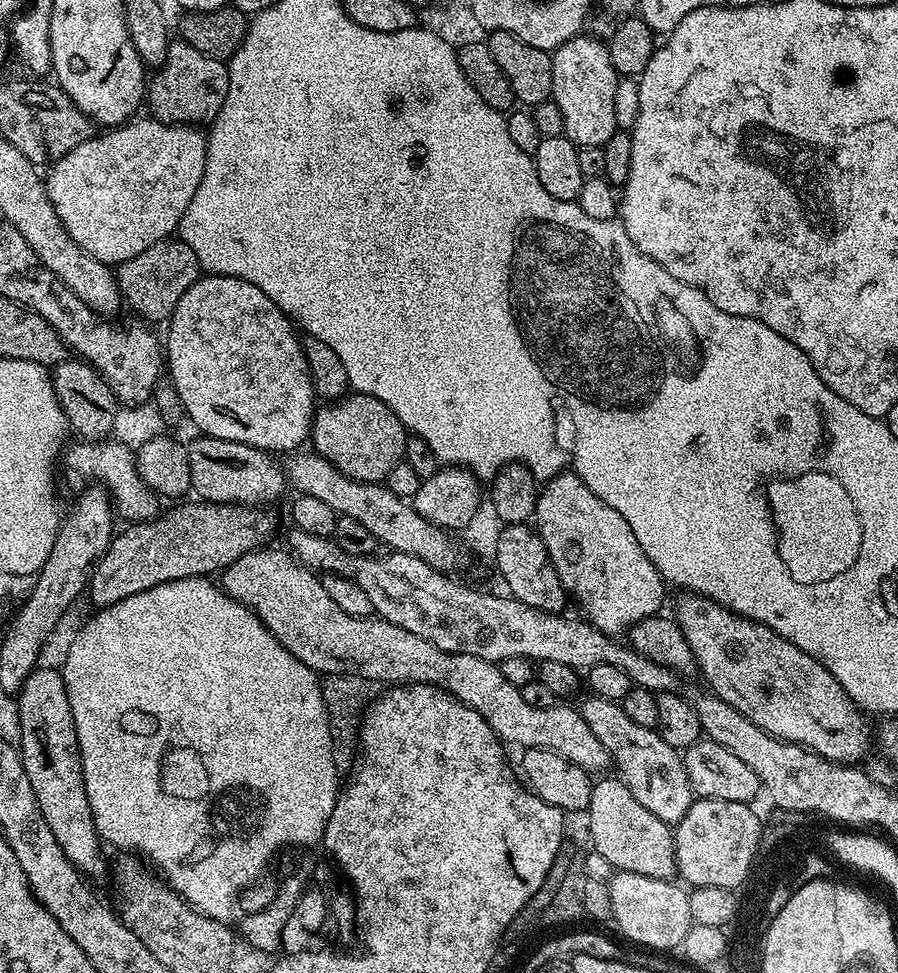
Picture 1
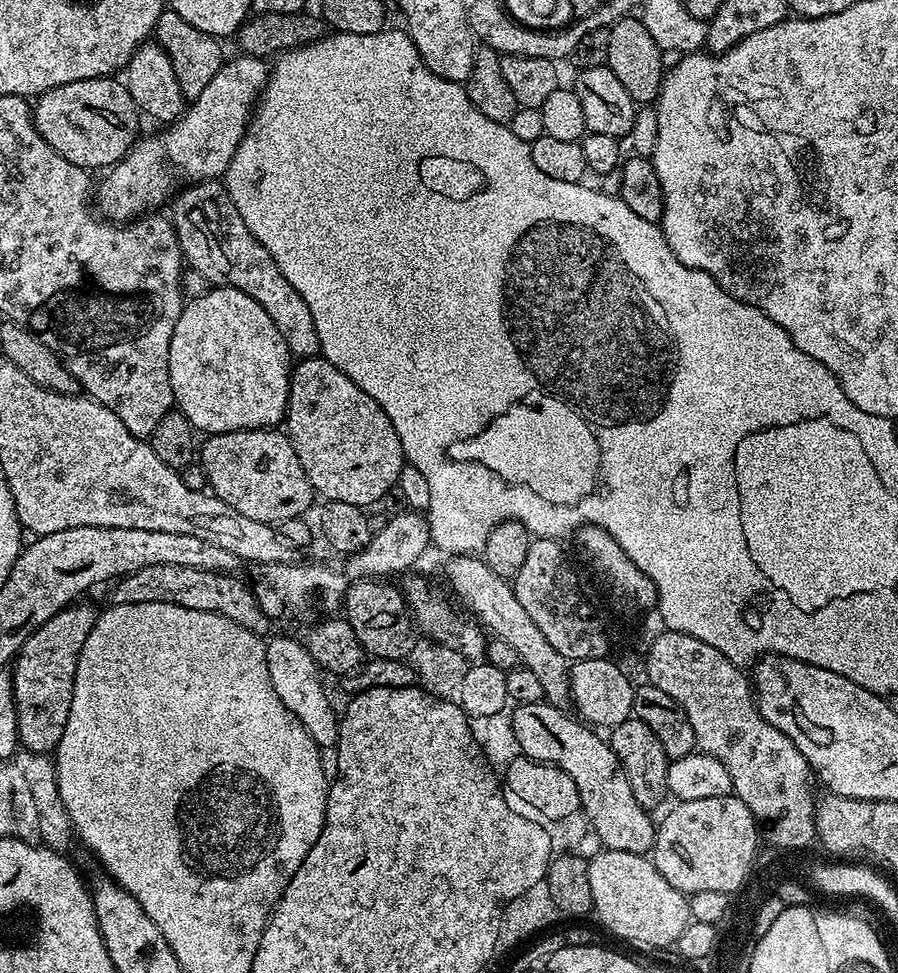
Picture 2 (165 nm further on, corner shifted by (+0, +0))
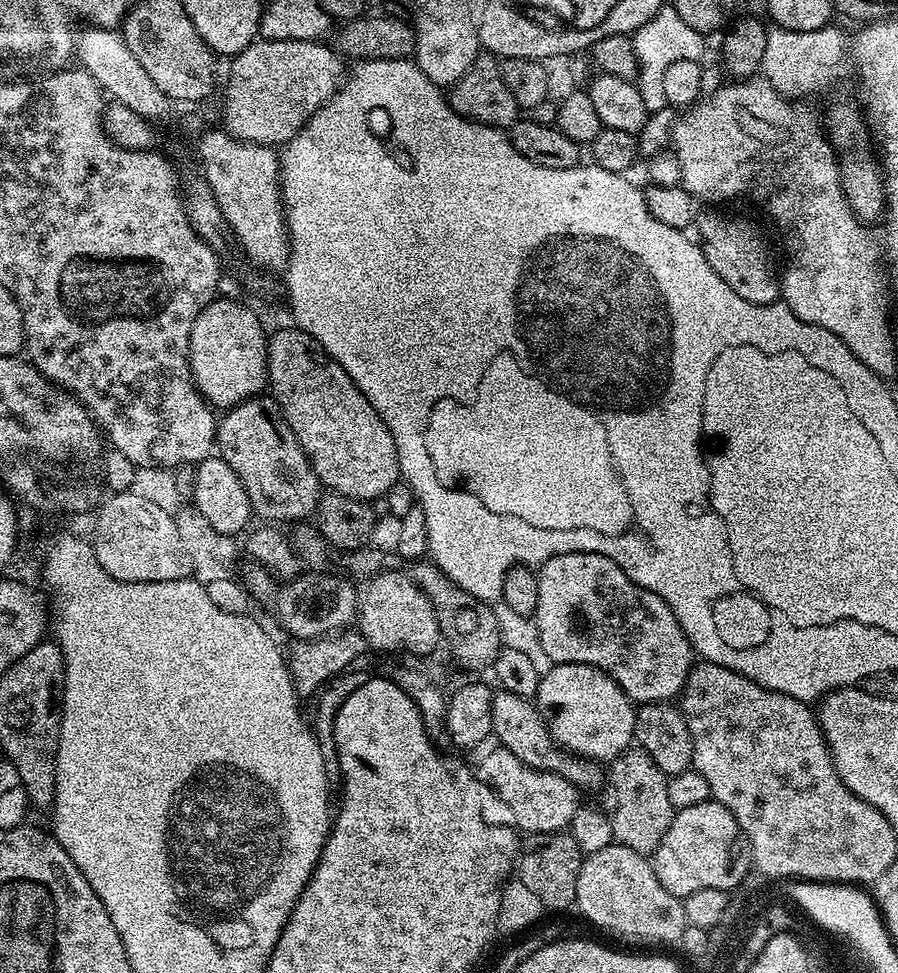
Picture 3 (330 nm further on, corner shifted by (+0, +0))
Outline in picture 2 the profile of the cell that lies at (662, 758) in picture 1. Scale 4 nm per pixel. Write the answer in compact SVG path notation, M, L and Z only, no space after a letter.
M477 555L452 556L447 560L444 568L446 578L453 592L472 610L471 615L489 633L506 640L515 648L523 667L533 671L540 679L545 703L565 709L571 701L570 662L543 637L542 630L531 621L530 614L519 604L511 583L490 570Z

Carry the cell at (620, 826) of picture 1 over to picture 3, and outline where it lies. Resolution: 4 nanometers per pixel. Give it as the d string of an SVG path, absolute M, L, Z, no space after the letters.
M496 690L492 693L492 733L495 743L501 748L510 750L510 754L514 754L514 758L518 758L518 762L526 762L526 766L531 768L540 768L543 772L553 772L562 778L566 778L578 790L584 788L596 788L600 783L605 783L606 776L602 771L601 765L594 760L586 760L583 756L573 756L572 753L564 751L563 748L557 746L552 737L548 735L548 727L544 725L544 720L540 716L540 712L536 709L535 703L526 698L518 698L518 694L510 694L503 690Z

